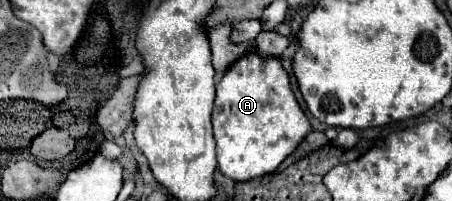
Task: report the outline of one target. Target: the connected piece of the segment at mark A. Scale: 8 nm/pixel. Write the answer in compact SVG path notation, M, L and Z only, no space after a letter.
M252 50L230 64L216 84L212 126L218 168L234 182L274 172L310 132L310 122L292 94L290 76L280 58L258 50Z

